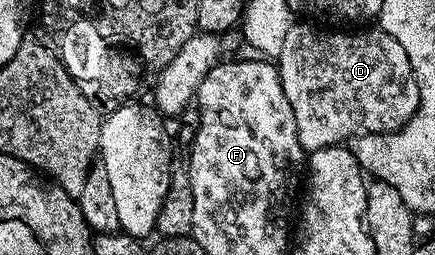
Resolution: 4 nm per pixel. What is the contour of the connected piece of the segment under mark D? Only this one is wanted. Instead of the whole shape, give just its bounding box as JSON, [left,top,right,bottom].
[277,22,419,154]

